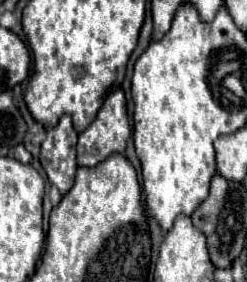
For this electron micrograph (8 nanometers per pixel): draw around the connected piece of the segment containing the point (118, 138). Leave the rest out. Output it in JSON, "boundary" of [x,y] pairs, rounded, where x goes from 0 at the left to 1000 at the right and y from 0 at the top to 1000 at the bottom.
{"boundary":[[[494,316],[445,330],[372,443],[316,486],[316,585],[389,592],[462,543],[502,543],[526,486],[510,351]]]}

